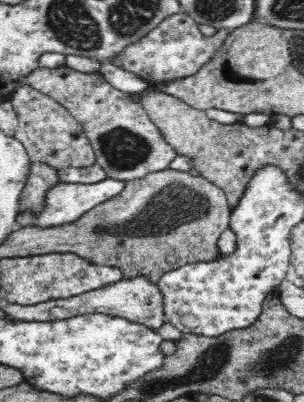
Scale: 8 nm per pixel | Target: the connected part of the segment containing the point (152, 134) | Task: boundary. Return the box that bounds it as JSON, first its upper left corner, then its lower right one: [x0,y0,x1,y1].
[27,68,177,181]

